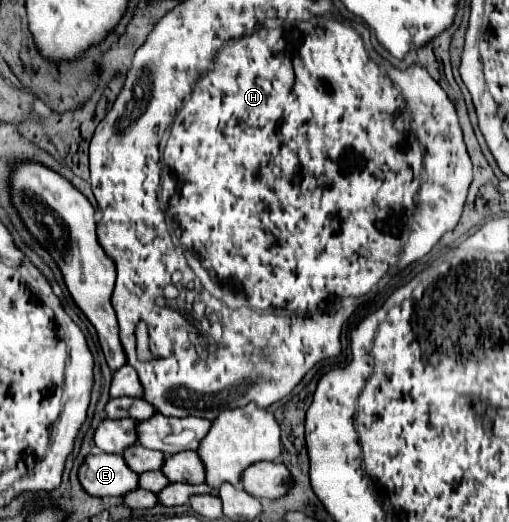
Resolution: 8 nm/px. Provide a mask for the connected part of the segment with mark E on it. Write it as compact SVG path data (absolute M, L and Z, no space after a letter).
M89 453L79 467L81 487L95 497L121 497L137 489L137 473L133 473L121 455Z

